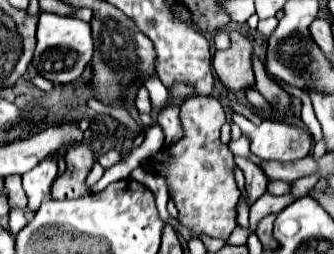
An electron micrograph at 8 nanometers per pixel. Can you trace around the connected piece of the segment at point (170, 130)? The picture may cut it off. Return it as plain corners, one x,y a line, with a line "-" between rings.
166,105
166,107
160,109
160,113
156,115
156,125
160,125
162,131
164,131
164,135
166,135
164,145
176,143
176,141
180,139
180,135
182,135
178,111
180,111
178,105

